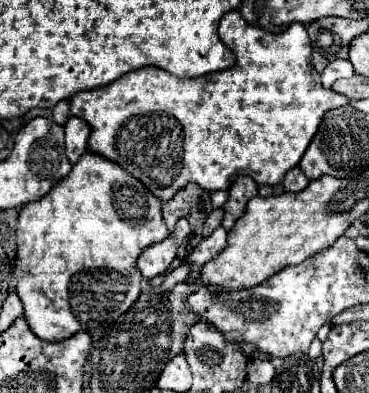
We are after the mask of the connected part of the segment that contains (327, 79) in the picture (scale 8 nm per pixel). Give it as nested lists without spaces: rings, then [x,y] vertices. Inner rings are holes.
[[[331,60],[329,66],[321,72],[321,84],[325,88],[331,88],[331,84],[339,78],[351,78],[353,72],[353,64],[349,60]]]

